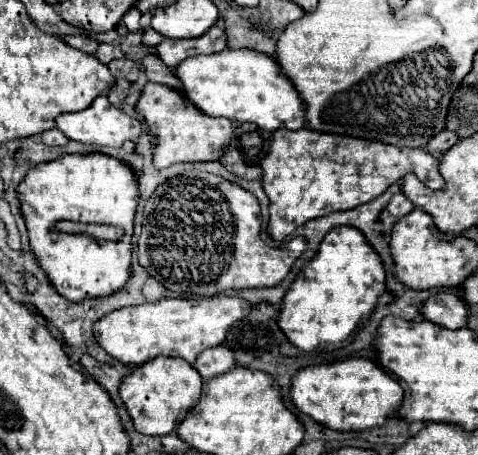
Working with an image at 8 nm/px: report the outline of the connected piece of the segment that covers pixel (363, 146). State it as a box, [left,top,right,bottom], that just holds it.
[261,128,443,240]

